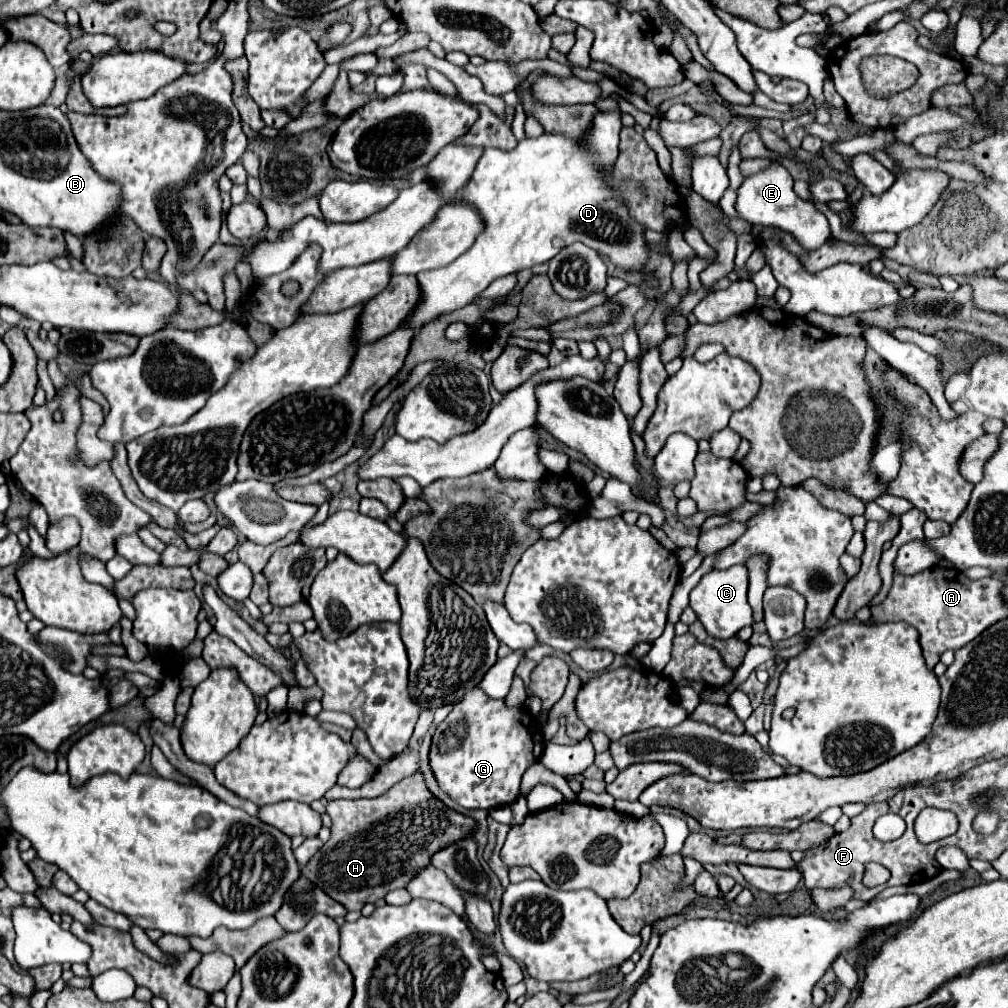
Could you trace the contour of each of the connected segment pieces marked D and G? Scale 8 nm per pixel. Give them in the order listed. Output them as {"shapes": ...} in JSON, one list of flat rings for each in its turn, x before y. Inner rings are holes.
{"shapes":[[[605,112,595,116,593,126,585,136,585,144,577,144,571,138,559,134,543,134,539,138,521,140,511,152,487,148,479,158,469,184,461,192,461,202,477,208,479,216,483,216,485,228,477,236,475,244,449,266,417,274,421,298,409,318,401,324,401,328,421,330,421,326,425,326,427,322,433,322,457,308,471,304,477,294,483,292,495,278,549,262,557,252,561,252,561,248,573,242,583,242,585,246,597,250,601,256,609,256,615,264,627,270,641,270,649,252,645,248,643,224,637,224,637,220,629,218,627,208,621,202,615,202,617,196,607,188,601,176,603,170,609,170,613,166,619,154,619,130,621,118,617,114]],[[473,686,471,690,465,692,463,700,453,706,447,718,437,726,429,756,431,756,431,768,437,776,437,782,455,802,459,802,465,808,489,810,493,806,515,802,515,798,519,796,523,772,531,764,535,764,541,758,541,754,543,754,543,730,541,730,539,720,531,716,525,706,511,708,505,704,505,700,489,698,479,686],[447,738,453,742,453,746,441,754,441,746,445,744]]]}

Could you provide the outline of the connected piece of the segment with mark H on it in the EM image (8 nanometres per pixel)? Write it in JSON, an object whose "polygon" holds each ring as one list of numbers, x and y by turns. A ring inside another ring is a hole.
{"polygon":[[421,770,403,778,379,798,333,800,327,804,327,814,333,822,331,838,301,872,347,910,361,910,367,902,385,898,393,890,407,888,407,884,429,866,435,852,451,846,463,836,471,836,477,826,471,818,465,818,435,798]]}

